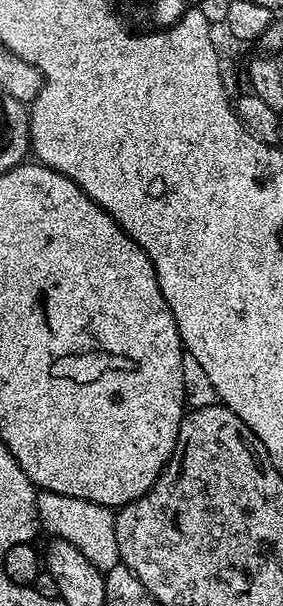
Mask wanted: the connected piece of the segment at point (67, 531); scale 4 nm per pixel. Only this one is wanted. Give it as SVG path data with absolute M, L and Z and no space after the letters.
M37 490L36 504L38 505L38 517L40 526L54 539L70 541L70 545L76 546L99 569L106 572L118 565L120 554L118 553L118 533L116 532L116 511L111 507L103 507L94 501L86 501L78 497L66 497L62 493Z

